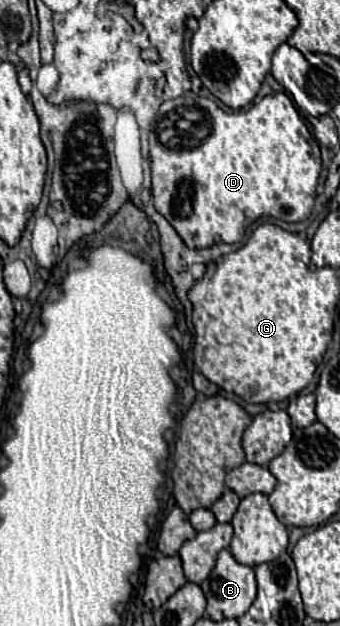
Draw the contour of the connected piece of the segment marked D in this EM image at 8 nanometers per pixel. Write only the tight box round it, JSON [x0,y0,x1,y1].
[150,91,322,249]

